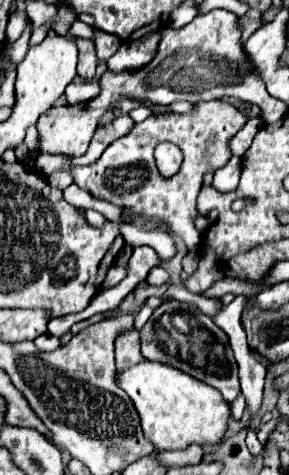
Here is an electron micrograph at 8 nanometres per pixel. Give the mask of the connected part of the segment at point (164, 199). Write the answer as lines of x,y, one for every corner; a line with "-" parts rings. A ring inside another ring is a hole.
224,100
196,102
194,110
188,114
146,118
144,122
134,124
134,128
126,136
114,140
94,164
72,168
74,182
98,200
112,202
114,206
132,210
140,216
162,220
168,226
168,230
184,238
188,250
194,252
200,244
200,232
194,228
194,218
198,214
196,196
202,188
202,178
208,172
216,172
232,158
228,142
234,138
238,130
242,130
246,120
246,114
242,114
-
160,142
172,142
184,154
182,170
178,172
178,176
172,176
170,180
162,180
154,164
152,154
156,144

